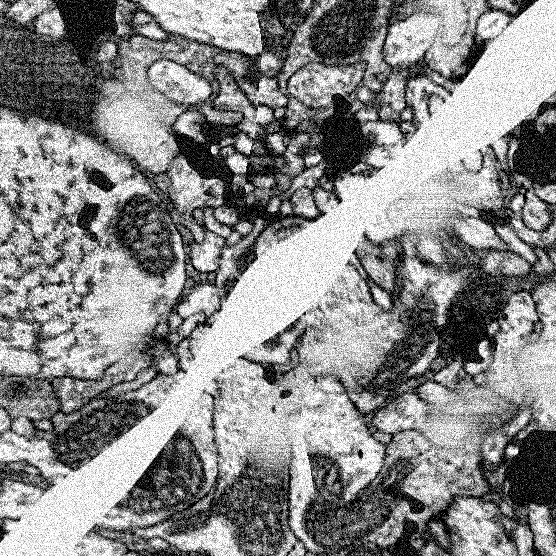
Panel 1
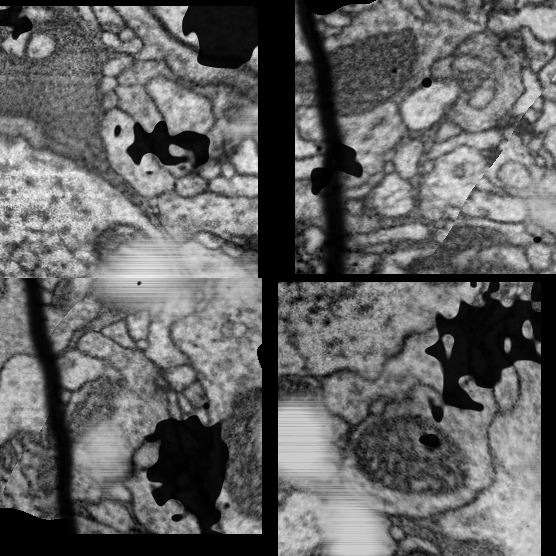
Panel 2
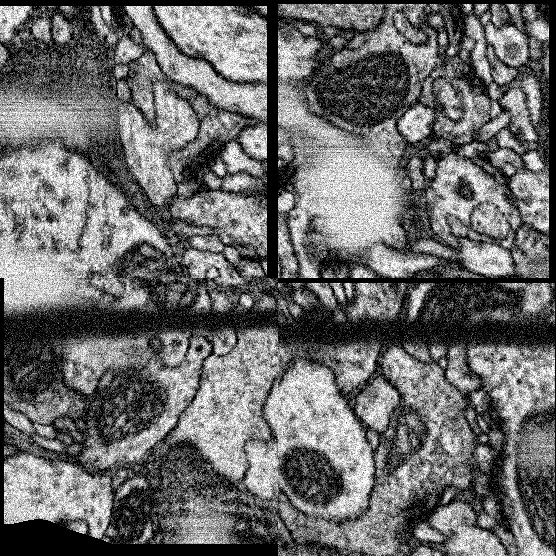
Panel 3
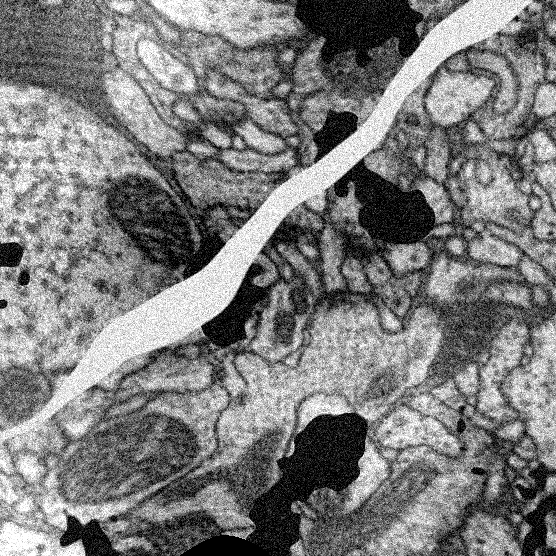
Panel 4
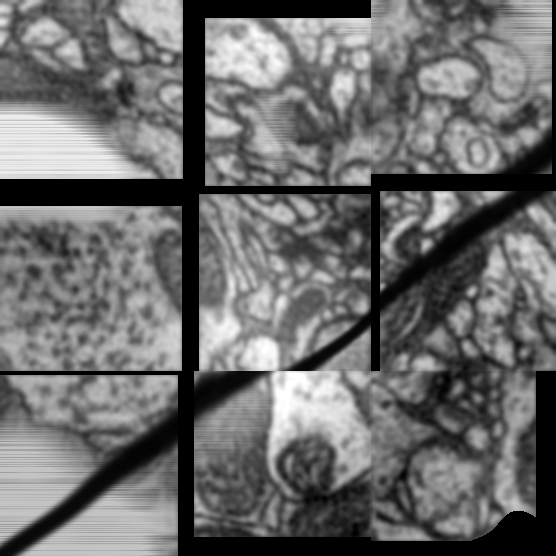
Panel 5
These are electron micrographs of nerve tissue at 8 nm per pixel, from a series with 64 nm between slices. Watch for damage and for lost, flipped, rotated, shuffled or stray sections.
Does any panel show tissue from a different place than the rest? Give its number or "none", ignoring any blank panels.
none

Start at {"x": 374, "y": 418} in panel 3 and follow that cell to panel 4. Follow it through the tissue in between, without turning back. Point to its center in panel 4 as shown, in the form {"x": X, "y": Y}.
{"x": 405, "y": 428}

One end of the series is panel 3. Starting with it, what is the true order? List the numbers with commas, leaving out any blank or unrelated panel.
3, 2, 4, 1, 5

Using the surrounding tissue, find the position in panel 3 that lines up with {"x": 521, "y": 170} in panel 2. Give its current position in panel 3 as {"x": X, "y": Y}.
{"x": 495, "y": 215}

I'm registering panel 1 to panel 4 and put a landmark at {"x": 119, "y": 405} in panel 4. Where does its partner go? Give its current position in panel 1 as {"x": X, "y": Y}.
{"x": 104, "y": 392}

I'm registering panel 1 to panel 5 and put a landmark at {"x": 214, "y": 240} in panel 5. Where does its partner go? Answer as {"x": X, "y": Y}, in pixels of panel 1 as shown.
{"x": 166, "y": 209}

